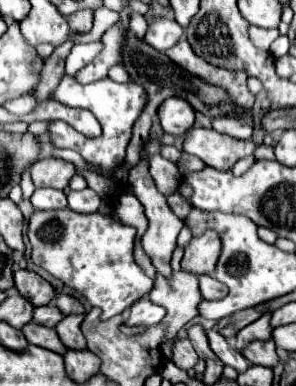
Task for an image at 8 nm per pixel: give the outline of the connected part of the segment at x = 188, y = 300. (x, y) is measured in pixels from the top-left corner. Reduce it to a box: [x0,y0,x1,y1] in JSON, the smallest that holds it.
[149,271,203,343]

